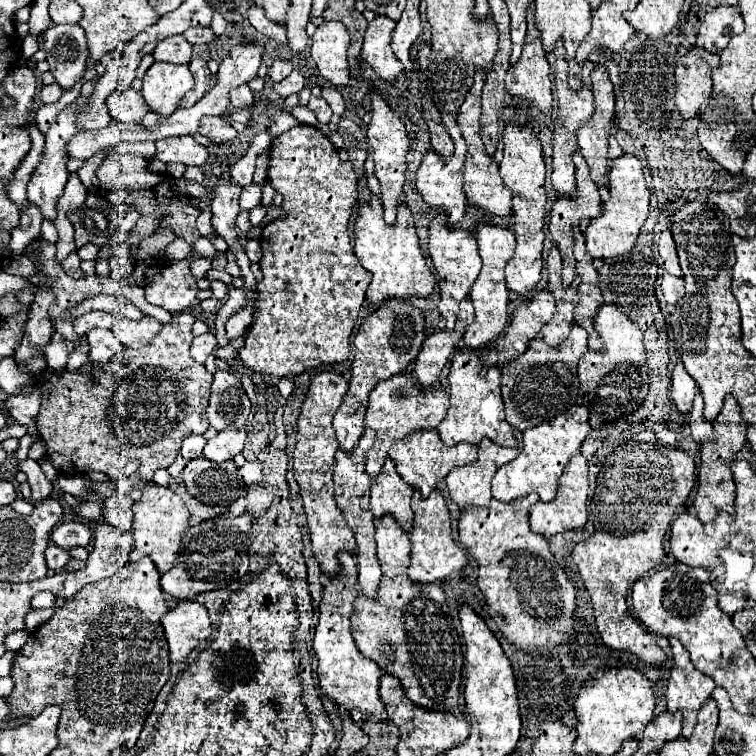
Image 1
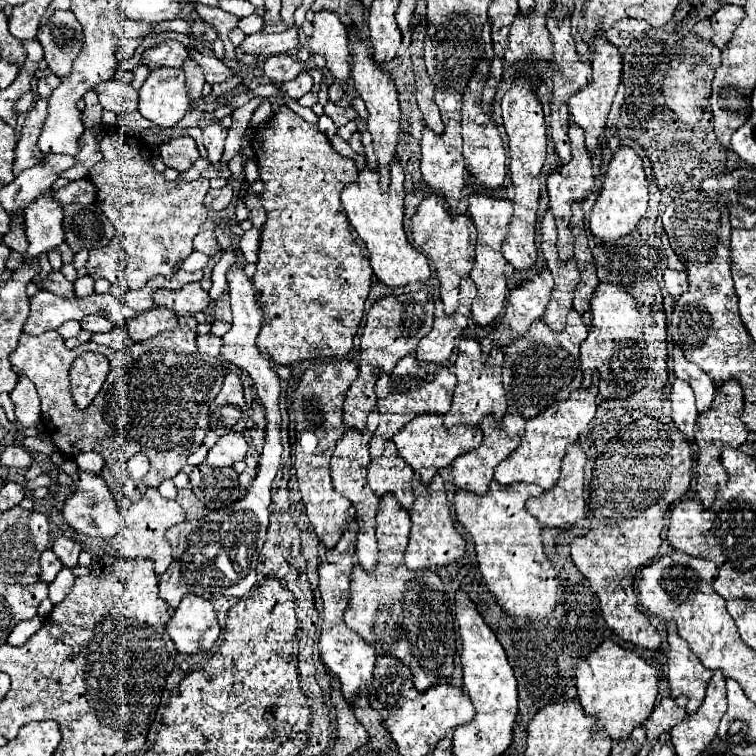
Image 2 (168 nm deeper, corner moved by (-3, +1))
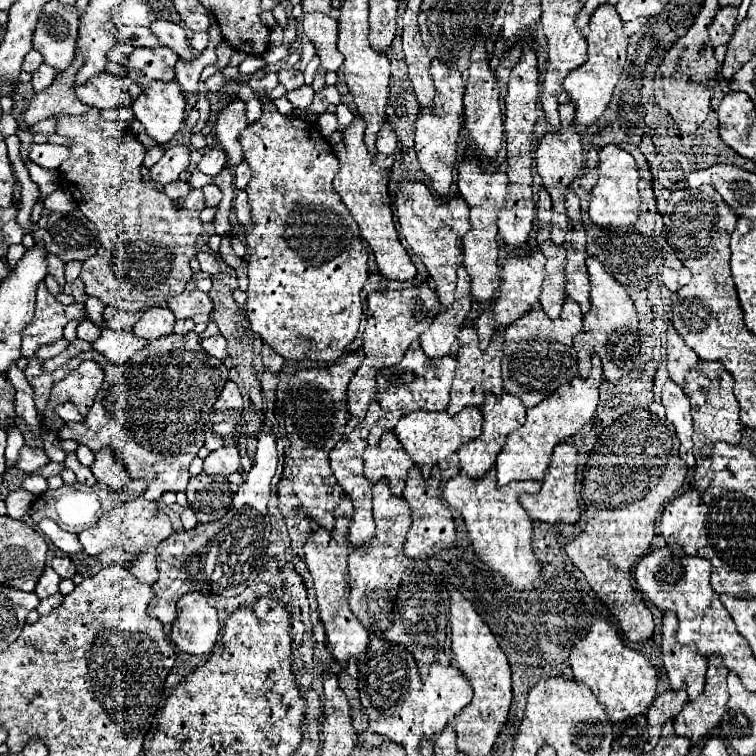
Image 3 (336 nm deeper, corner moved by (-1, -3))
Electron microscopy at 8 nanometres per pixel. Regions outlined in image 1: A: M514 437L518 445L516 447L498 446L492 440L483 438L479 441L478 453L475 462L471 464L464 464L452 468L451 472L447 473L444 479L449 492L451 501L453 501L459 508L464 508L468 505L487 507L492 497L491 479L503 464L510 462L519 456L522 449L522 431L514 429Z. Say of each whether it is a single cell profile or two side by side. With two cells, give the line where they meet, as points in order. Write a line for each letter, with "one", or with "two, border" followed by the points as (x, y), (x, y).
A: one

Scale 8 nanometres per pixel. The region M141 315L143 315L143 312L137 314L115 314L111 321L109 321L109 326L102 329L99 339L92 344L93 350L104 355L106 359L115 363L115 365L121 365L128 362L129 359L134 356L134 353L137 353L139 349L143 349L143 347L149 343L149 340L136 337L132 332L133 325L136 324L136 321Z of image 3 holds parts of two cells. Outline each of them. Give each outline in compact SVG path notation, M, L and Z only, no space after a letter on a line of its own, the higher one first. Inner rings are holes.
M143 312L137 314L117 313L111 321L109 321L110 329L114 331L128 330L128 332L131 332L133 325L136 324L136 321L141 315L143 315Z
M108 326L102 329L99 339L94 341L92 348L115 365L121 365L128 362L134 353L143 349L148 343L149 340L136 337L132 331L114 331Z

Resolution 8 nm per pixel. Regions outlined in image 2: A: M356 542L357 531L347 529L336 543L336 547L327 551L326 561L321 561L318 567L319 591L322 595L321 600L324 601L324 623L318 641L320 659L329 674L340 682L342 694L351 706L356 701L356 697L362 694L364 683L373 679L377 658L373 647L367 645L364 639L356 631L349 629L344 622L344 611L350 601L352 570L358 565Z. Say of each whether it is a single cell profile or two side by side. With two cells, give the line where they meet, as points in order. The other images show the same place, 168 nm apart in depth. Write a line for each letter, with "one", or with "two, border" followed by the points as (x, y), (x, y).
A: one

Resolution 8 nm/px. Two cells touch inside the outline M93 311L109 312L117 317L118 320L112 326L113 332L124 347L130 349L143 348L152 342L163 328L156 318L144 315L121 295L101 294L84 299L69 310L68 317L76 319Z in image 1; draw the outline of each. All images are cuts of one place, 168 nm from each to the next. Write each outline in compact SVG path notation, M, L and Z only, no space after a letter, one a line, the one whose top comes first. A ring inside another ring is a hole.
M101 294L84 299L83 302L71 308L68 317L76 319L78 316L83 317L93 311L109 312L109 314L117 317L117 319L125 318L133 321L140 321L144 315L141 310L138 310L127 298L121 295Z
M143 315L140 321L118 319L112 326L120 342L130 349L143 348L159 335L163 325L149 315Z

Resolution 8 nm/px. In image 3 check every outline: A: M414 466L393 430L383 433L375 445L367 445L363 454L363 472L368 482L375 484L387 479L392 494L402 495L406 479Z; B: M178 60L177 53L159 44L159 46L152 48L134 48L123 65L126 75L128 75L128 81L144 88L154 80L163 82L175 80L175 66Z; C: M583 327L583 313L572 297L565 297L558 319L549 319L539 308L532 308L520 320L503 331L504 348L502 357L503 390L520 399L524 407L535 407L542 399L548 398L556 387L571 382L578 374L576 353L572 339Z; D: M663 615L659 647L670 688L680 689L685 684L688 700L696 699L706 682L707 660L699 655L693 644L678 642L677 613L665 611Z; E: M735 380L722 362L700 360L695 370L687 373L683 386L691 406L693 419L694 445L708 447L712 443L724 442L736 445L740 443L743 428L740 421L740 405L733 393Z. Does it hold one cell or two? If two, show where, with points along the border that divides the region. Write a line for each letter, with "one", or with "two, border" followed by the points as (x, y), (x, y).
A: one
B: one
C: one
D: one
E: one

